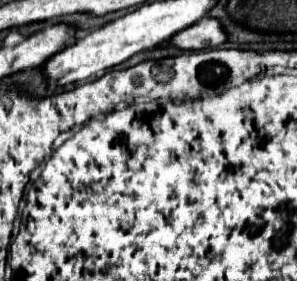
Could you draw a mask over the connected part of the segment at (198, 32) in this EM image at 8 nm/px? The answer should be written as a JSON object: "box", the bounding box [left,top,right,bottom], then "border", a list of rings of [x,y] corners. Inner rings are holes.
{"box":[165,18,227,50],"border":[[[205,18],[177,32],[177,36],[171,36],[171,40],[165,46],[173,46],[179,50],[209,50],[217,48],[225,40],[227,38],[221,24],[215,18]]]}

